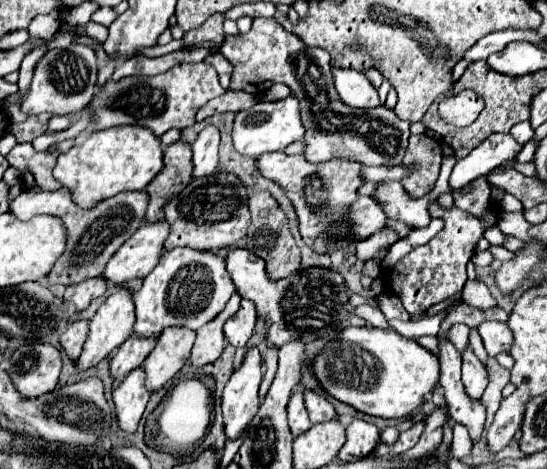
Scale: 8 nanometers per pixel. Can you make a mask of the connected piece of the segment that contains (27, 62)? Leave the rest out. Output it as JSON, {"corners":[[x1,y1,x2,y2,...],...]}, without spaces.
{"corners":[[43,45,29,52,22,60,19,68,19,79,17,82,19,93,25,93,25,91,27,91,29,88,33,75,33,69,39,62,39,59,41,59,41,57,43,57,43,55,46,53,46,51,46,46]]}

